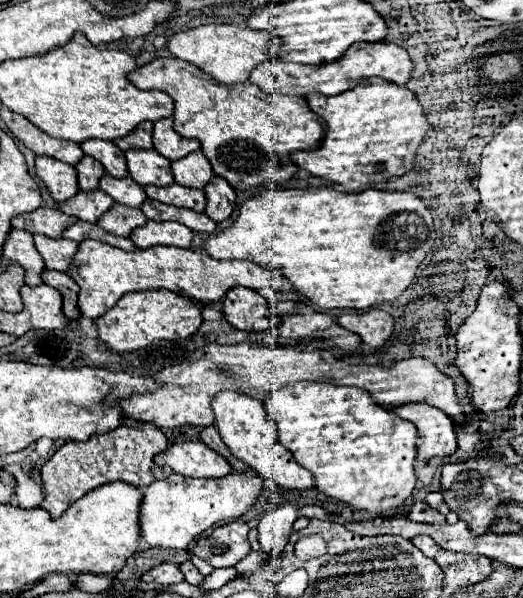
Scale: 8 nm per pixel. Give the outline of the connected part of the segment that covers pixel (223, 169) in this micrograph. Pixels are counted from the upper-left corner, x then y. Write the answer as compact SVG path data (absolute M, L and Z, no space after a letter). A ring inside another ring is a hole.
M176 57L154 59L152 63L132 71L128 77L138 89L160 89L174 99L174 129L182 137L198 139L204 157L208 157L208 161L212 163L214 173L226 179L236 191L248 191L256 187L282 187L300 169L290 159L290 155L298 149L318 149L326 133L324 121L308 107L306 97L268 95L252 83L222 85L206 75L198 75L198 69L194 65Z

